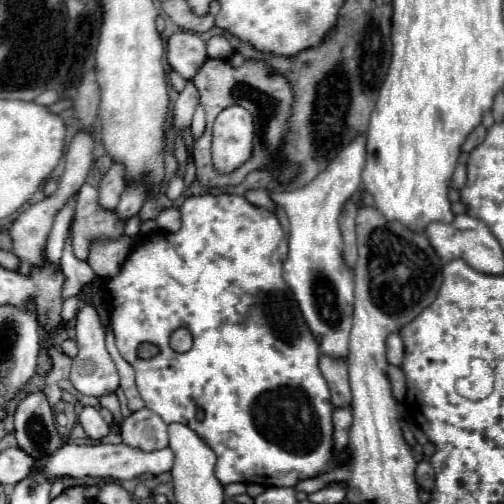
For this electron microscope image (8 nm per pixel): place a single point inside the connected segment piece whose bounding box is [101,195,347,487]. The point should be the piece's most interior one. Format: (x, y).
(242, 391)

